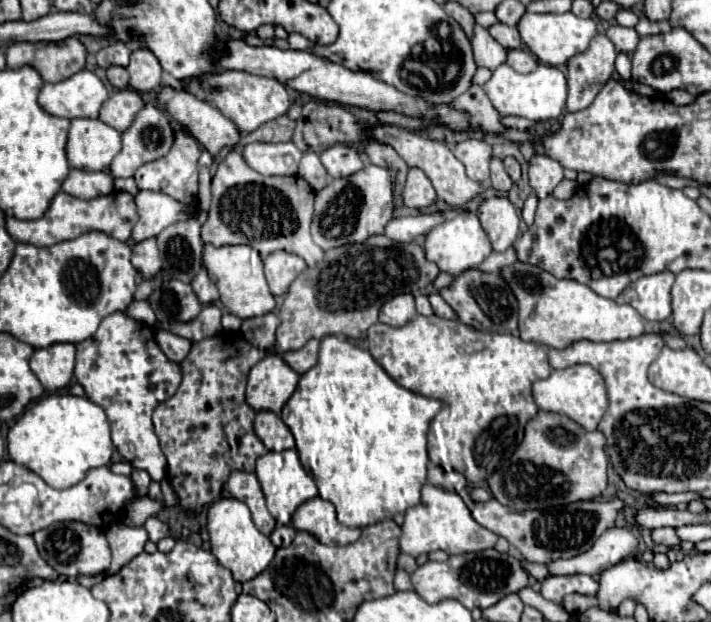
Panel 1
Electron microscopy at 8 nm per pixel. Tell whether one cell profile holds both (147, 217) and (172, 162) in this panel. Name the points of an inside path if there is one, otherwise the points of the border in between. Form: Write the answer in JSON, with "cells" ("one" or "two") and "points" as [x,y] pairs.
{"cells":"two","points":[[140,190],[167,194],[170,198],[175,198],[177,201],[189,206],[193,215]]}

